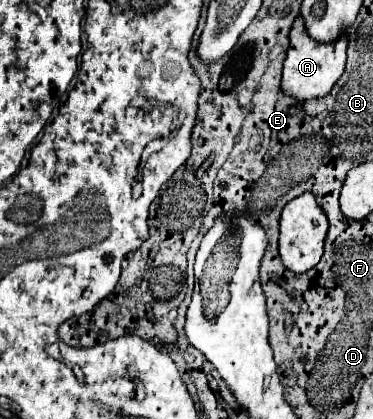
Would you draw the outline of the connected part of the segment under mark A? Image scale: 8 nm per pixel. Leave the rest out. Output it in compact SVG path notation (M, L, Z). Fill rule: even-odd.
M296 17L292 31L290 31L290 49L288 49L288 55L286 55L286 61L284 61L282 91L286 95L302 99L302 101L326 95L344 71L346 47L348 47L348 33L346 31L332 43L318 43L306 33L304 19Z

